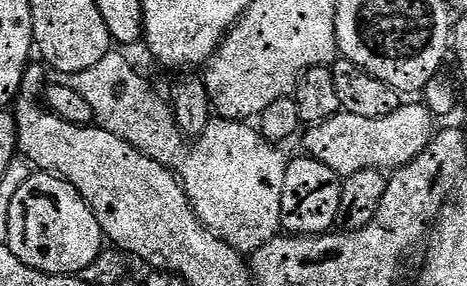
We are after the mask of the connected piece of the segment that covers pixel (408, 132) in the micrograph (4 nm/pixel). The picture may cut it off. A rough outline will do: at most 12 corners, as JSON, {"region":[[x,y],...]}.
{"region":[[339,111],[307,128],[305,152],[339,175],[393,171],[430,141],[432,114]]}

